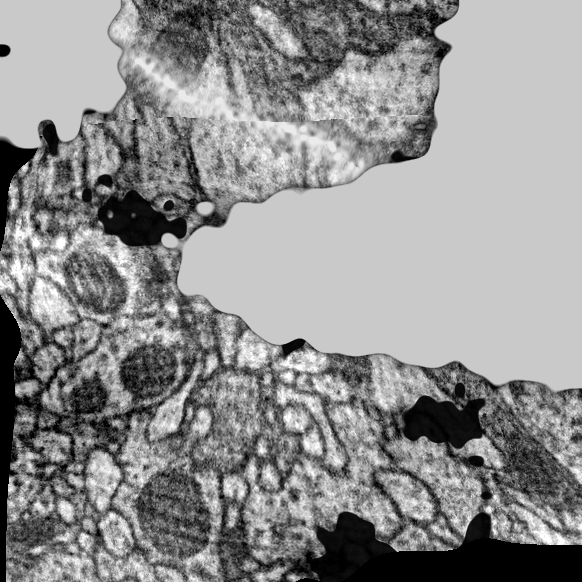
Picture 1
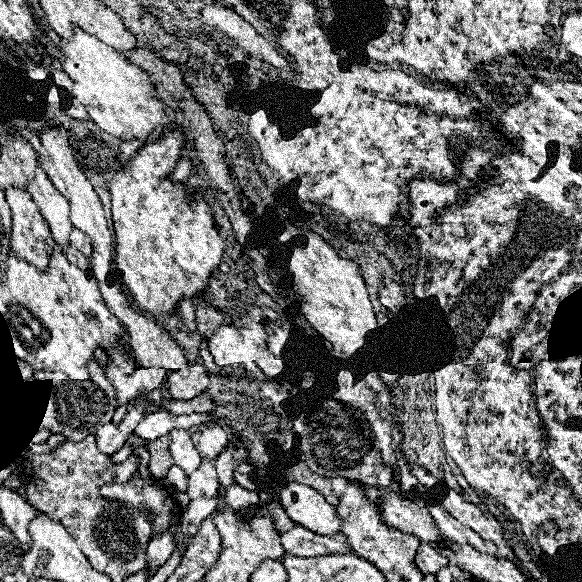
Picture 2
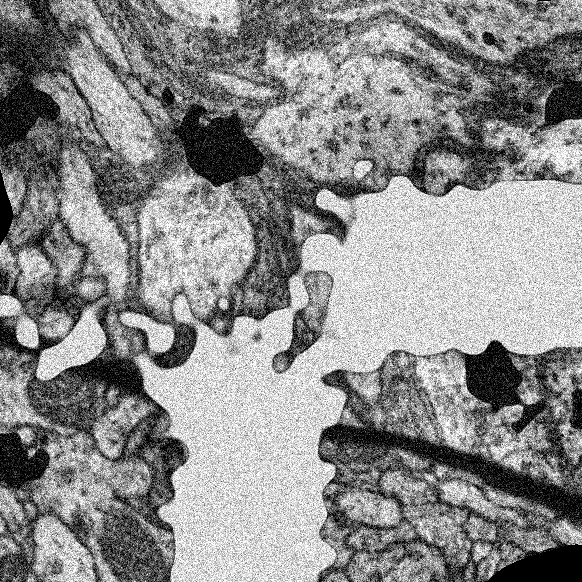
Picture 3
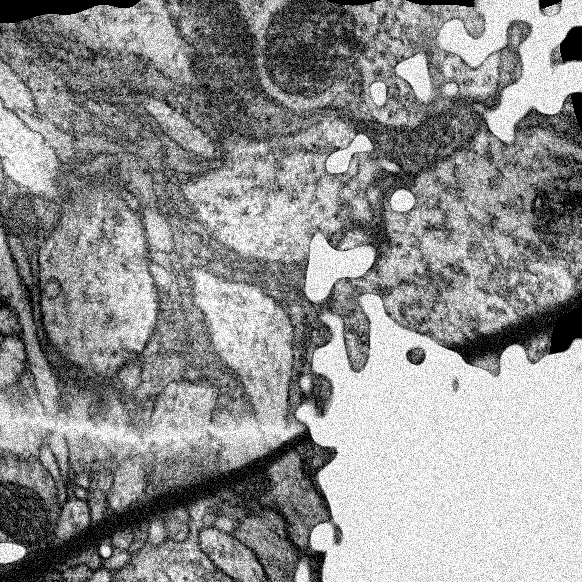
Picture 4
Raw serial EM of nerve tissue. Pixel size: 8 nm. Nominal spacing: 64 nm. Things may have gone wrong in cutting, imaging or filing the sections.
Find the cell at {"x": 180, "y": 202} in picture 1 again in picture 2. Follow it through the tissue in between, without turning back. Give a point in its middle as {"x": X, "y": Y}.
{"x": 82, "y": 242}

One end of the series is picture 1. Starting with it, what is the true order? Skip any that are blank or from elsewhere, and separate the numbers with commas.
1, 4, 3, 2

